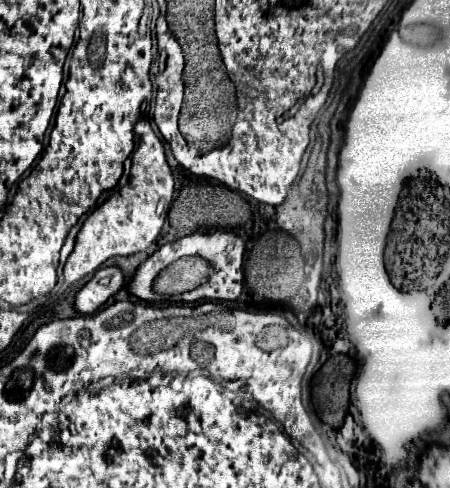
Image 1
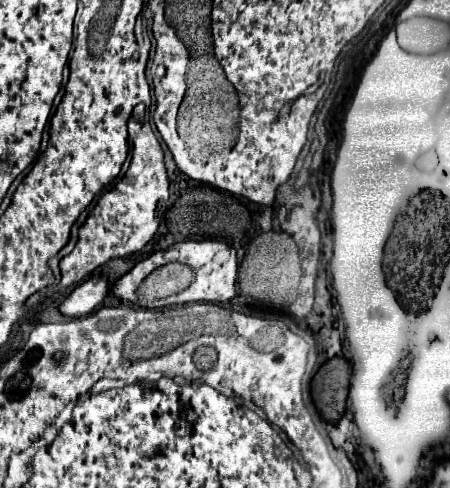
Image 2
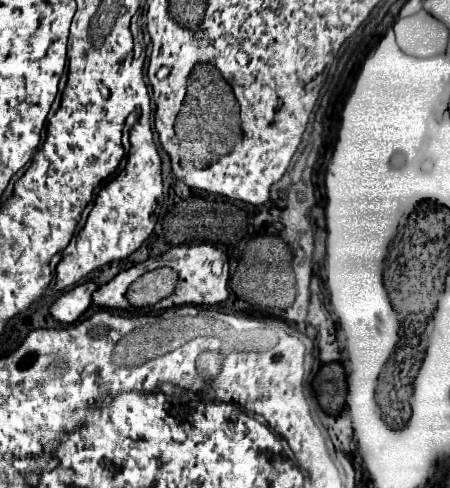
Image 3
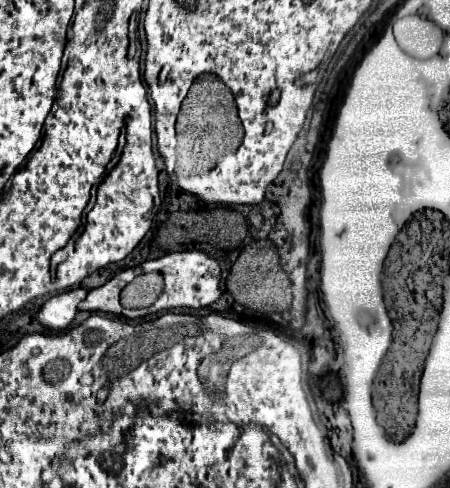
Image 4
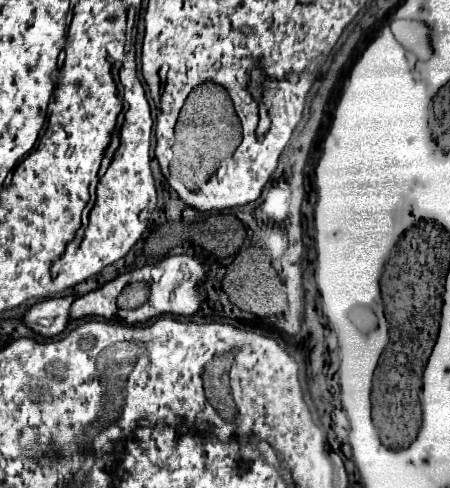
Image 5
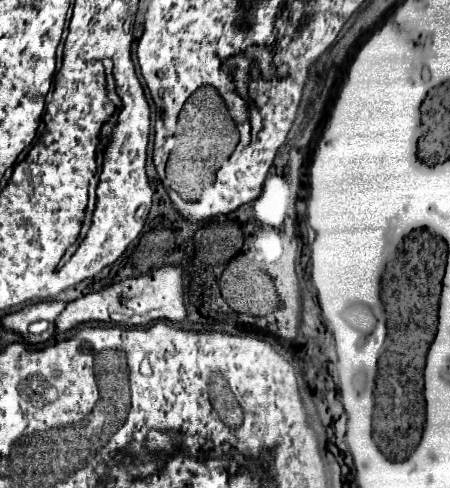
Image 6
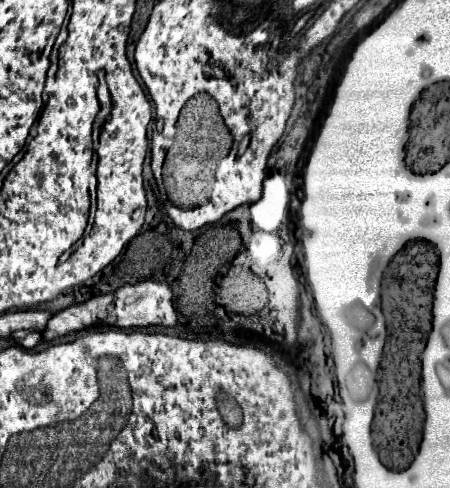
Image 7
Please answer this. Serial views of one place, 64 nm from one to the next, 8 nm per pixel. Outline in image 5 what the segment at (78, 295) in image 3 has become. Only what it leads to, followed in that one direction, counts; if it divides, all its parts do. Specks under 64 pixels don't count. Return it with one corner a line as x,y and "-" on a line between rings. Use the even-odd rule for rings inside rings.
56,296
56,298
42,300
26,312
24,322
30,328
38,328
42,336
56,336
66,330
66,324
70,320
70,306
74,300
76,296
-
44,318
50,320
50,326
40,324
40,320

